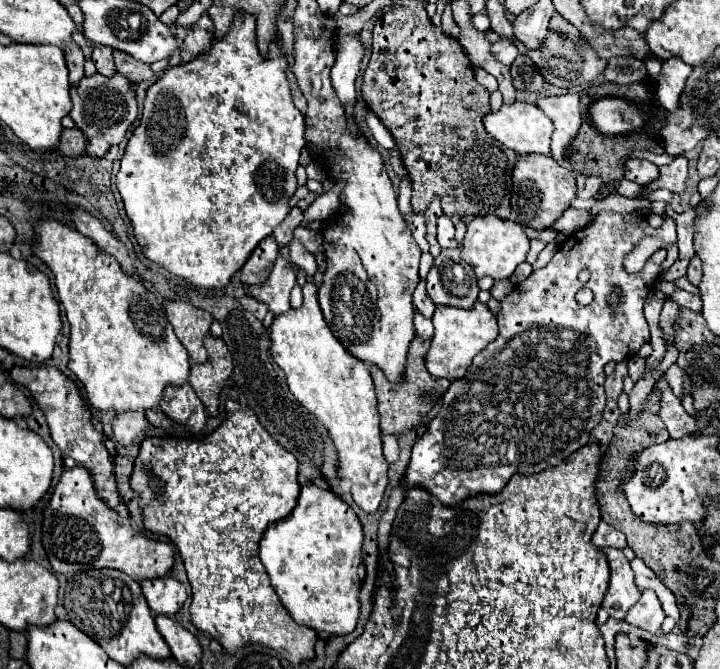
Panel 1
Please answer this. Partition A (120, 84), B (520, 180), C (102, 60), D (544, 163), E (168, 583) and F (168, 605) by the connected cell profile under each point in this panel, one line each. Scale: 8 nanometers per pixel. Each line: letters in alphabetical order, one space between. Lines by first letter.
A
B D
C
E F

